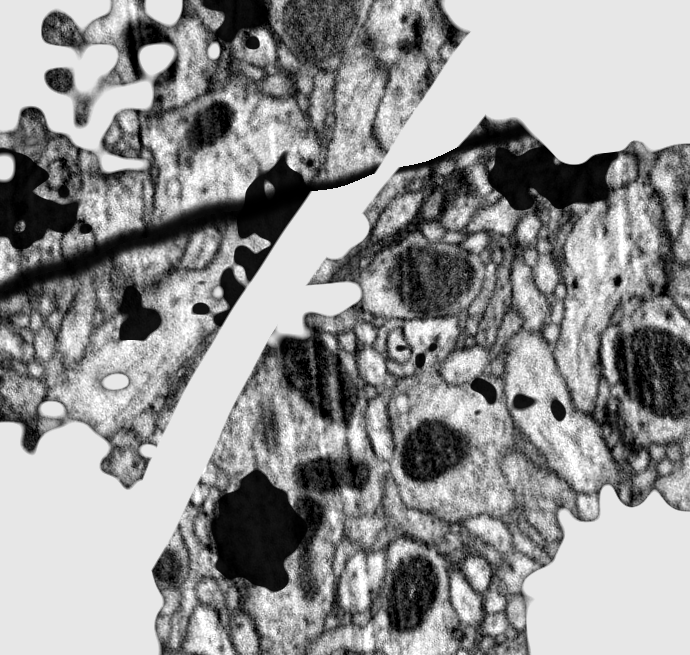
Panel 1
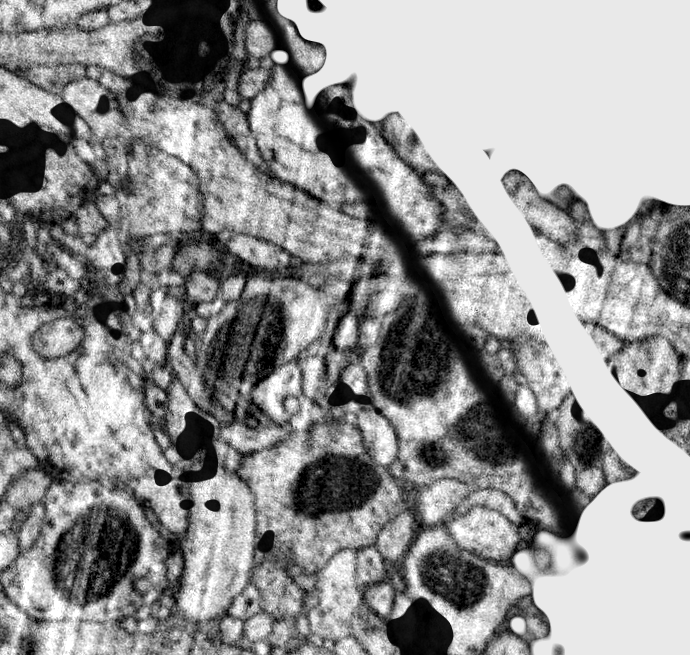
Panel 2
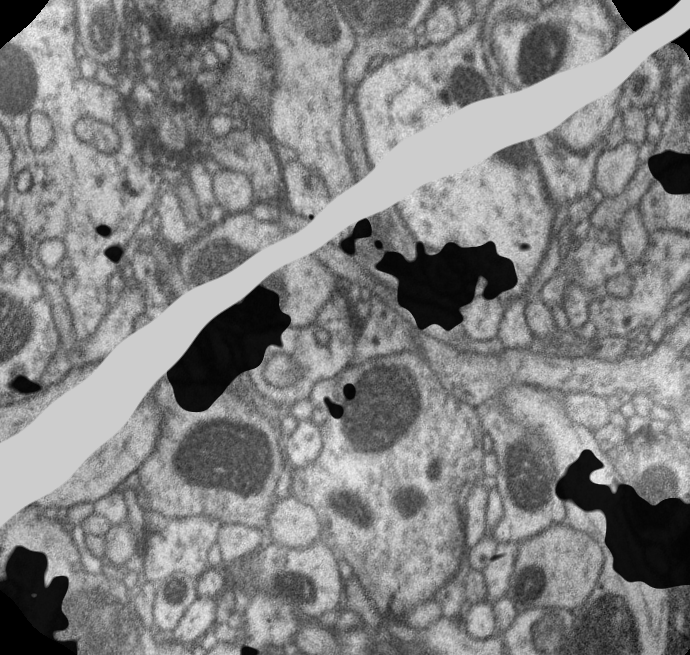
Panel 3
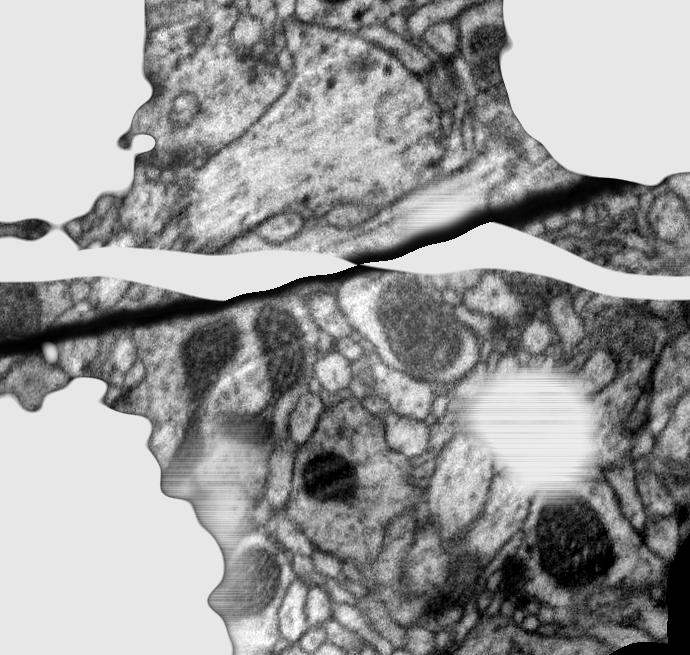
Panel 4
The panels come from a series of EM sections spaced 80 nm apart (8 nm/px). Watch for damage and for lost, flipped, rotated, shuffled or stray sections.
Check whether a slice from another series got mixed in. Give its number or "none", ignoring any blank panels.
none

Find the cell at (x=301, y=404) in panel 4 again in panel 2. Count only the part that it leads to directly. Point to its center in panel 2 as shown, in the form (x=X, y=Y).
(x=375, y=431)

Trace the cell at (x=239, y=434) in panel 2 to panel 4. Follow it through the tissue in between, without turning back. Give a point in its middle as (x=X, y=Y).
(x=409, y=437)

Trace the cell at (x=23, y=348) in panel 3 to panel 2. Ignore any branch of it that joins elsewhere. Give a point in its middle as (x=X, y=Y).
(x=92, y=547)

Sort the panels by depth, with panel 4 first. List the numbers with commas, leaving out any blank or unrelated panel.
4, 1, 2, 3

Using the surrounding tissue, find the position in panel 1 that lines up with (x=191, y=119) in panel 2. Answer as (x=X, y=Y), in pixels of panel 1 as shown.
(x=354, y=73)

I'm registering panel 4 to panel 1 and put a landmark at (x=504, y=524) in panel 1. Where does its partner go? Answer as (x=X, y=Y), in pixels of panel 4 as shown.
(x=363, y=583)

